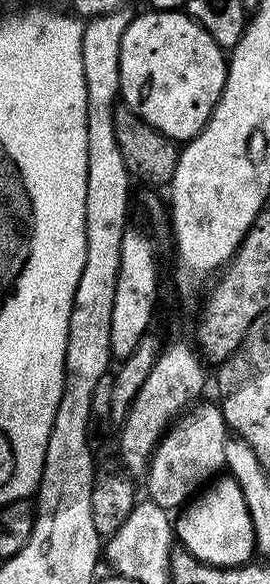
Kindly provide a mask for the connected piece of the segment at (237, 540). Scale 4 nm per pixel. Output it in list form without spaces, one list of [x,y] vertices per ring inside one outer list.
[[[221,476],[210,481],[181,513],[175,518],[176,541],[200,562],[228,568],[246,565],[252,559],[249,557],[254,557],[251,516],[247,516],[243,492],[239,492],[239,484],[233,478]]]

